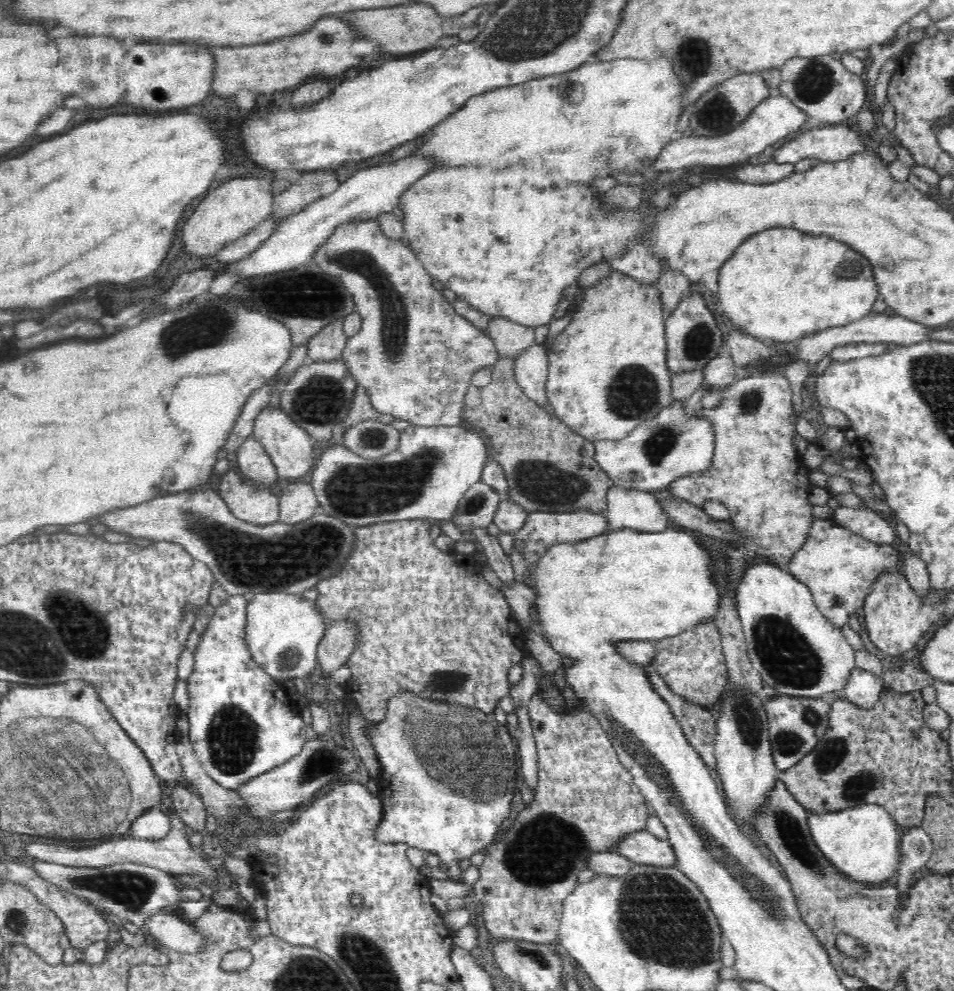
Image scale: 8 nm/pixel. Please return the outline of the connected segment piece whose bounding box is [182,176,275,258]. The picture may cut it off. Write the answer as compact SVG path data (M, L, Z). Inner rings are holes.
M259 176L234 178L208 192L208 196L198 204L188 222L182 228L186 252L200 256L214 255L226 244L240 239L252 228L257 227L262 220L271 215L273 198L271 189L264 190L260 186Z

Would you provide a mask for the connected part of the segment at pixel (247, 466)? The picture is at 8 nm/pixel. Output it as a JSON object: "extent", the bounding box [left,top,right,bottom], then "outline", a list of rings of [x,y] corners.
{"extent":[237,435,278,486],"outline":[[[253,435],[249,437],[237,450],[240,472],[258,484],[266,486],[274,484],[278,480],[278,476],[272,459]]]}

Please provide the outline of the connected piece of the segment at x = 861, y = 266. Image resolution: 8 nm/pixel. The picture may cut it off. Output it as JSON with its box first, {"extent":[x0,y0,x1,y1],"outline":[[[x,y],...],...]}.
{"extent":[718,227,879,342],"outline":[[[776,227],[746,239],[722,264],[718,274],[718,302],[730,327],[763,342],[795,342],[802,336],[841,327],[868,316],[879,298],[874,270],[869,260],[842,241],[793,228]]]}

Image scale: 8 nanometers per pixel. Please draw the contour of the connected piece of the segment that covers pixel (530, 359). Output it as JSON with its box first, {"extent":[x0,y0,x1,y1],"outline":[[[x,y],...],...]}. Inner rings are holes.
{"extent":[514,344,547,406],"outline":[[[543,344],[530,346],[520,356],[514,357],[514,374],[518,384],[530,400],[544,406],[547,383],[547,352]]]}

